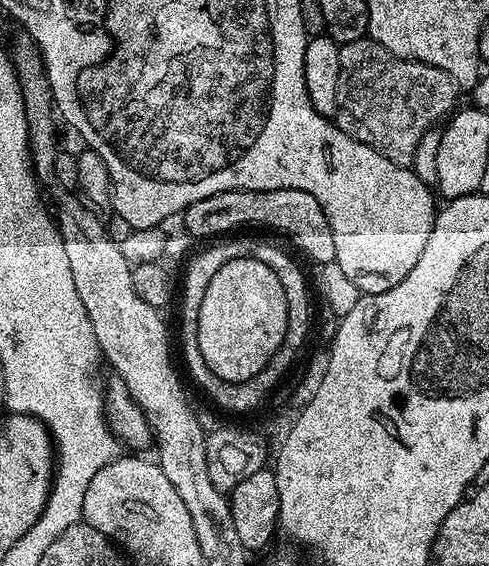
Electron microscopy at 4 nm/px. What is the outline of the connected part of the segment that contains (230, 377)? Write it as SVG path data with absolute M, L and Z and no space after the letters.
M253 258L224 261L201 289L196 338L205 363L232 385L250 382L282 347L287 329L287 303L280 274L272 264Z

